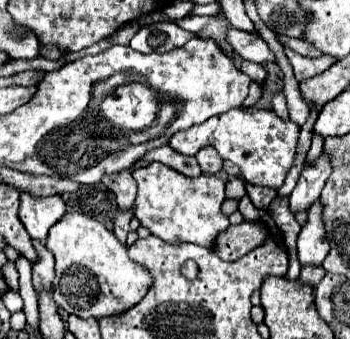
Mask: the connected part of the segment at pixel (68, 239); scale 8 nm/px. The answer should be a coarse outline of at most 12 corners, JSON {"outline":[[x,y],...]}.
{"outline":[[65,213],[45,245],[53,301],[117,315],[151,287],[113,231]]}

